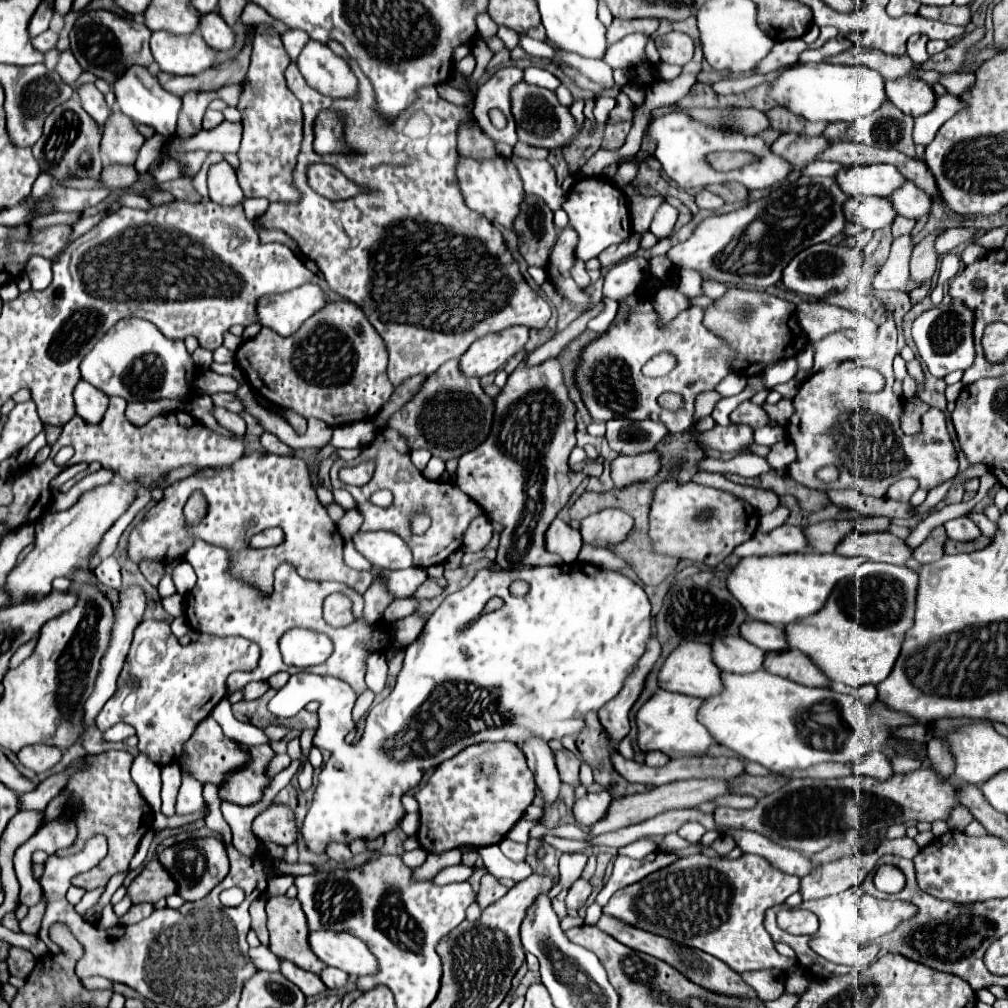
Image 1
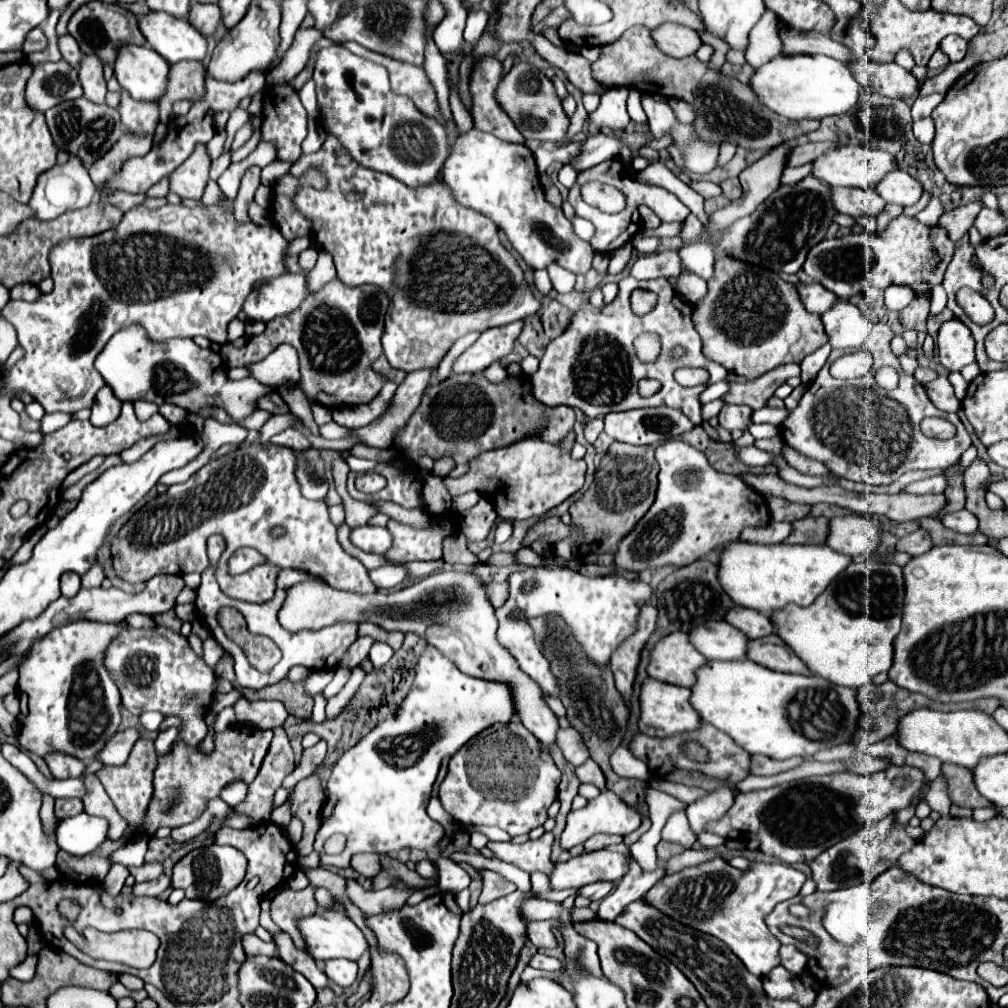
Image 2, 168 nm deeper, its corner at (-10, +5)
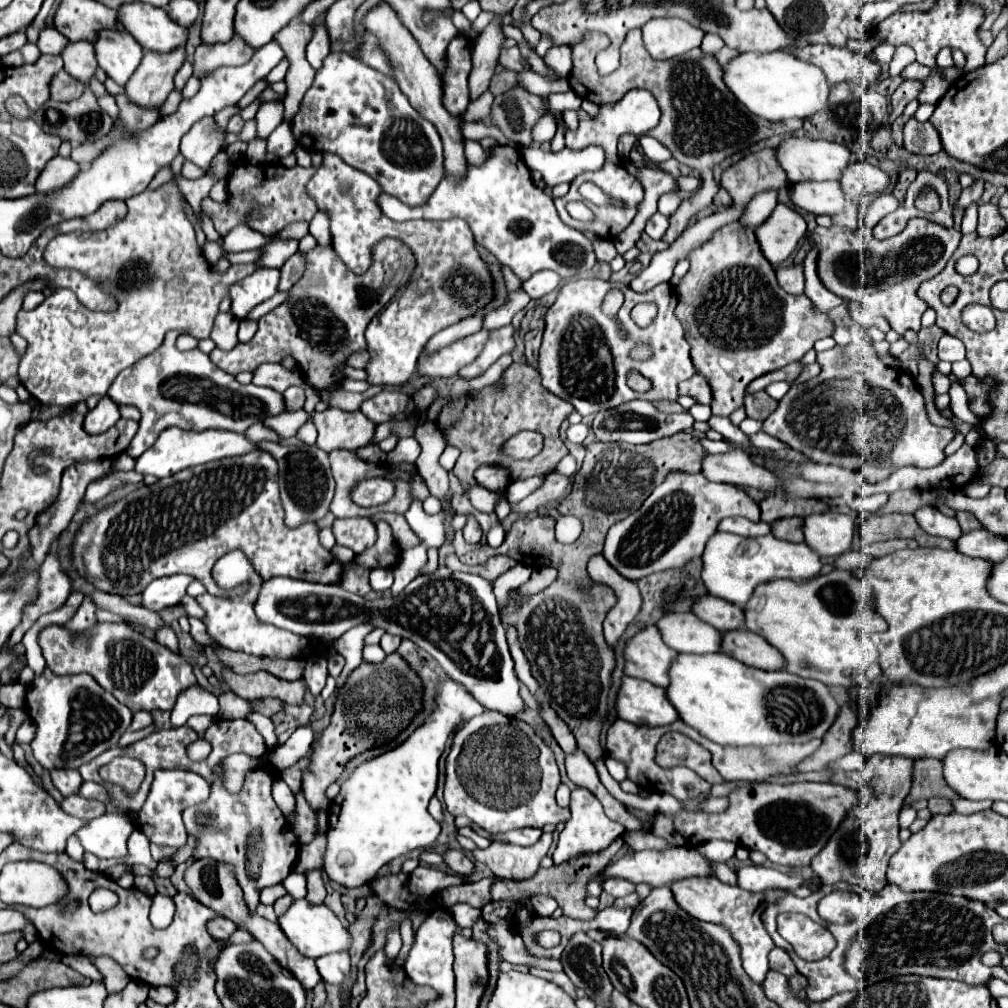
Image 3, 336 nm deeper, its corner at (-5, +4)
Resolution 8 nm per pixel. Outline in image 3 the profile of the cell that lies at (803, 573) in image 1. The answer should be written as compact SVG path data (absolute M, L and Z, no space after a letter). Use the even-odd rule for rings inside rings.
M716 533L708 541L702 555L702 581L708 593L726 599L738 607L744 607L752 597L756 585L772 581L772 579L792 579L792 581L808 581L816 577L822 569L820 557L806 543L788 543L780 541L774 535L764 535L756 539L740 537L734 533Z

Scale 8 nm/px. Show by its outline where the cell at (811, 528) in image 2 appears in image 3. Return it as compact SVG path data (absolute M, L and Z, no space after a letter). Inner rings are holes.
M800 517L778 519L770 527L772 527L772 535L776 539L784 539L784 541L792 541L792 543L802 543L804 541L804 531L802 531L802 519Z

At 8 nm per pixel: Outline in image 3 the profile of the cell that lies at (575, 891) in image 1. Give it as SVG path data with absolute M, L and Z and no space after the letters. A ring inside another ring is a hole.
M604 879L602 881L602 889L608 891L610 895L614 895L614 897L626 897L626 895L634 893L636 885L634 883L628 883L624 879Z

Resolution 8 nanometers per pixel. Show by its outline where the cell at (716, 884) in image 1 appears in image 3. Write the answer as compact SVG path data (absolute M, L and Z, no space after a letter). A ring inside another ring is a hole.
M692 877L692 879L680 879L674 881L670 885L676 903L690 913L692 917L700 919L700 921L708 921L708 923L718 923L724 925L732 931L734 939L740 943L742 947L742 963L744 963L744 971L756 981L762 983L766 973L770 971L768 967L768 953L774 949L774 941L770 939L770 935L766 933L760 915L762 911L776 899L788 895L788 891L776 891L776 889L768 889L762 893L750 893L744 891L740 887L730 887L726 883L722 883L716 877Z

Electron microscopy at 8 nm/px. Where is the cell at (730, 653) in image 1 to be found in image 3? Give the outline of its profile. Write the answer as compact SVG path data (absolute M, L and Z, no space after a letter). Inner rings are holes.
M668 613L656 621L664 643L678 653L716 653L720 651L720 631L700 621L694 613Z

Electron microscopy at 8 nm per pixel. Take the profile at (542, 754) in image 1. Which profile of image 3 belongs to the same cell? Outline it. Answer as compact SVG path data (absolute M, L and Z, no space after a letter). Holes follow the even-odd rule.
M440 567L434 575L416 577L398 597L382 597L374 601L348 593L340 585L320 585L320 583L308 583L308 581L290 579L290 577L272 577L262 583L262 589L256 599L256 617L264 623L272 623L274 627L280 627L300 637L308 637L316 641L334 641L340 635L344 635L348 629L364 621L370 621L376 627L384 627L386 633L398 635L402 639L410 639L418 647L426 649L440 663L440 667L454 681L458 681L468 691L472 691L472 697L480 701L486 709L496 709L508 717L524 709L524 701L518 693L520 681L514 673L514 661L508 651L506 631L500 621L492 585L486 579L480 579L478 575L458 573L448 567Z

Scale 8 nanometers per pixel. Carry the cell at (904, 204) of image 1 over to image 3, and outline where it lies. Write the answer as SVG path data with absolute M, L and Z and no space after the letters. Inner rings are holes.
M866 161L850 163L844 169L844 175L840 175L840 187L844 187L844 193L850 197L880 195L886 191L888 183L890 183L888 173Z

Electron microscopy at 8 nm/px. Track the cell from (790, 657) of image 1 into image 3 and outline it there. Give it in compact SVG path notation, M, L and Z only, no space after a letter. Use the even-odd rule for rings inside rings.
M728 631L722 633L724 639L720 641L720 651L734 657L740 663L756 669L780 669L784 667L782 655L760 635L752 631Z

